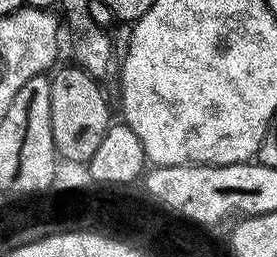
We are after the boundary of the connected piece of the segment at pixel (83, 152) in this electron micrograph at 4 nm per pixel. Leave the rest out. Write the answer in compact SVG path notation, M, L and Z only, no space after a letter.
M68 64L49 78L51 84L51 136L57 149L58 155L66 162L82 162L88 164L91 156L99 148L103 136L107 133L111 125L109 119L109 102L105 99L105 94L101 91L102 83L92 78L74 64Z

